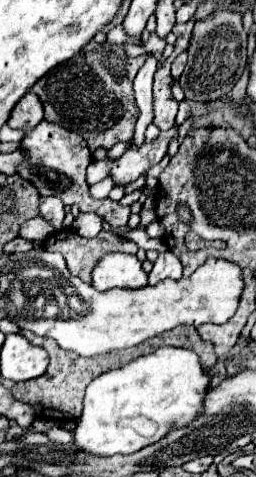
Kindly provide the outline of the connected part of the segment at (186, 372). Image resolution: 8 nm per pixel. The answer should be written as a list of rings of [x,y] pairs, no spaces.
[[[161,348],[153,354],[141,356],[117,370],[109,370],[97,376],[85,394],[85,408],[77,426],[73,430],[73,444],[91,456],[113,456],[113,454],[133,454],[143,446],[149,446],[165,436],[169,428],[187,426],[199,412],[201,402],[207,392],[209,374],[201,370],[197,354],[183,348]]]

